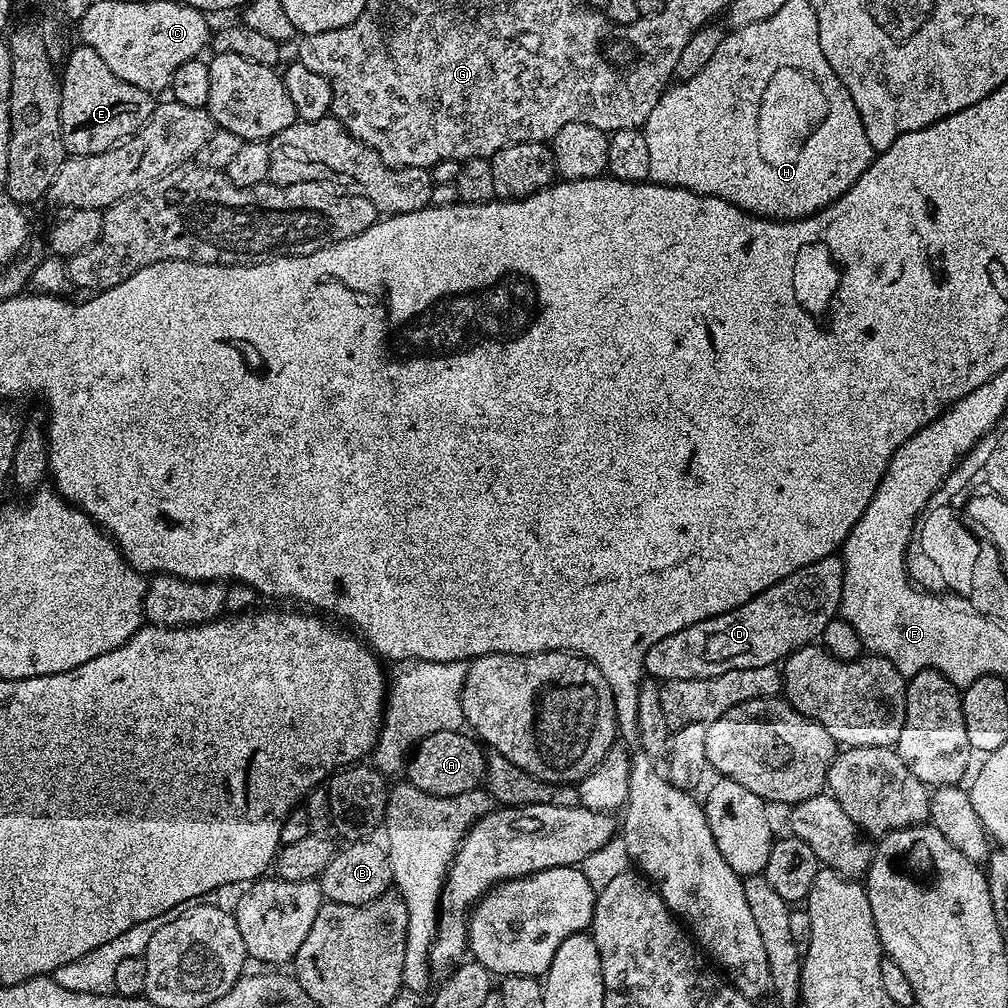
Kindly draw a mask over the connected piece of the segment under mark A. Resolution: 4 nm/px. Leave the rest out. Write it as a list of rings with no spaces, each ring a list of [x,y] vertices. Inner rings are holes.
[[[438,730],[438,734],[422,738],[407,761],[407,783],[431,796],[466,794],[481,787],[486,767],[485,749],[471,735],[463,736],[462,733],[460,730]]]

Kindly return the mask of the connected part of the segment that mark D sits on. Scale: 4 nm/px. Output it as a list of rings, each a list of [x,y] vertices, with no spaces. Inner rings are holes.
[[[833,554],[826,558],[818,558],[818,562],[810,562],[810,566],[802,566],[794,570],[794,574],[786,574],[786,578],[774,582],[774,586],[762,590],[762,594],[752,596],[750,602],[734,610],[726,610],[726,614],[718,614],[714,618],[694,622],[694,626],[686,626],[654,642],[654,646],[646,650],[645,673],[653,681],[663,682],[714,678],[718,674],[726,674],[726,670],[746,670],[750,666],[779,665],[788,659],[791,652],[796,652],[808,644],[819,641],[822,630],[826,630],[831,620],[837,619],[843,581],[844,562],[839,555]]]

